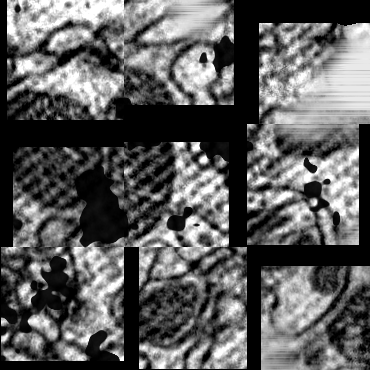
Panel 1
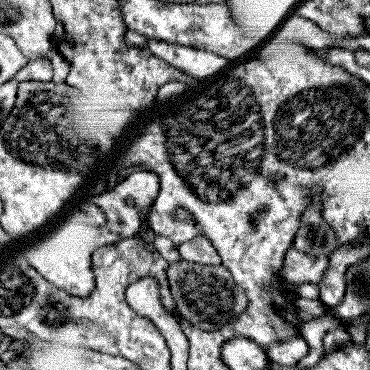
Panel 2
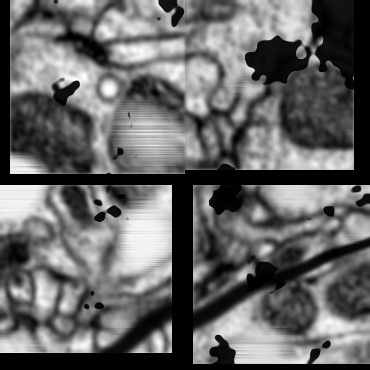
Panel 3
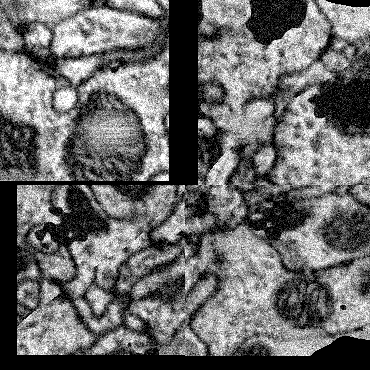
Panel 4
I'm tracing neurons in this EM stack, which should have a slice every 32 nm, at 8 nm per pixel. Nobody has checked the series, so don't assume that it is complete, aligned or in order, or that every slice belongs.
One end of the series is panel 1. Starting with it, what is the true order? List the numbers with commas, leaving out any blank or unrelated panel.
1, 2, 3, 4

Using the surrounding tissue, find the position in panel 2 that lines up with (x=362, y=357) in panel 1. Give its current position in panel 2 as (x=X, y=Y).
(x=1, y=314)

